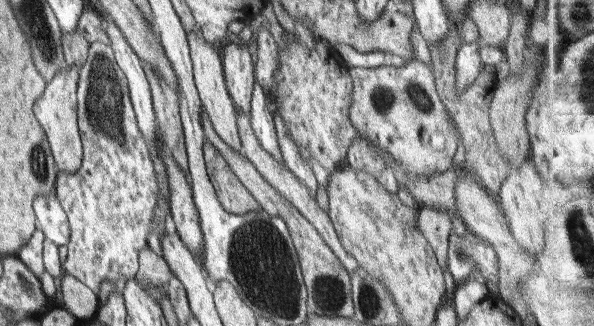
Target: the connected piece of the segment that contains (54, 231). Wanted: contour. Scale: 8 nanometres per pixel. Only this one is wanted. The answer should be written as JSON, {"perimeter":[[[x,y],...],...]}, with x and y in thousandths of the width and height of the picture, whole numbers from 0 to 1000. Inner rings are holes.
{"perimeter":[[[93,586],[76,601],[62,601],[56,617],[61,656],[61,699],[74,727],[99,761],[118,742],[118,687],[113,656],[99,620]]]}

